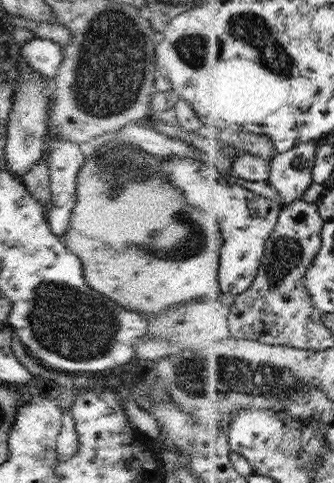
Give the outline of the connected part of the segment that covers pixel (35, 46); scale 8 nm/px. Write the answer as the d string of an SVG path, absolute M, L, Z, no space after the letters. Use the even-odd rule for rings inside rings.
M38 37L23 43L20 54L45 78L53 78L64 59L63 47L59 43Z

